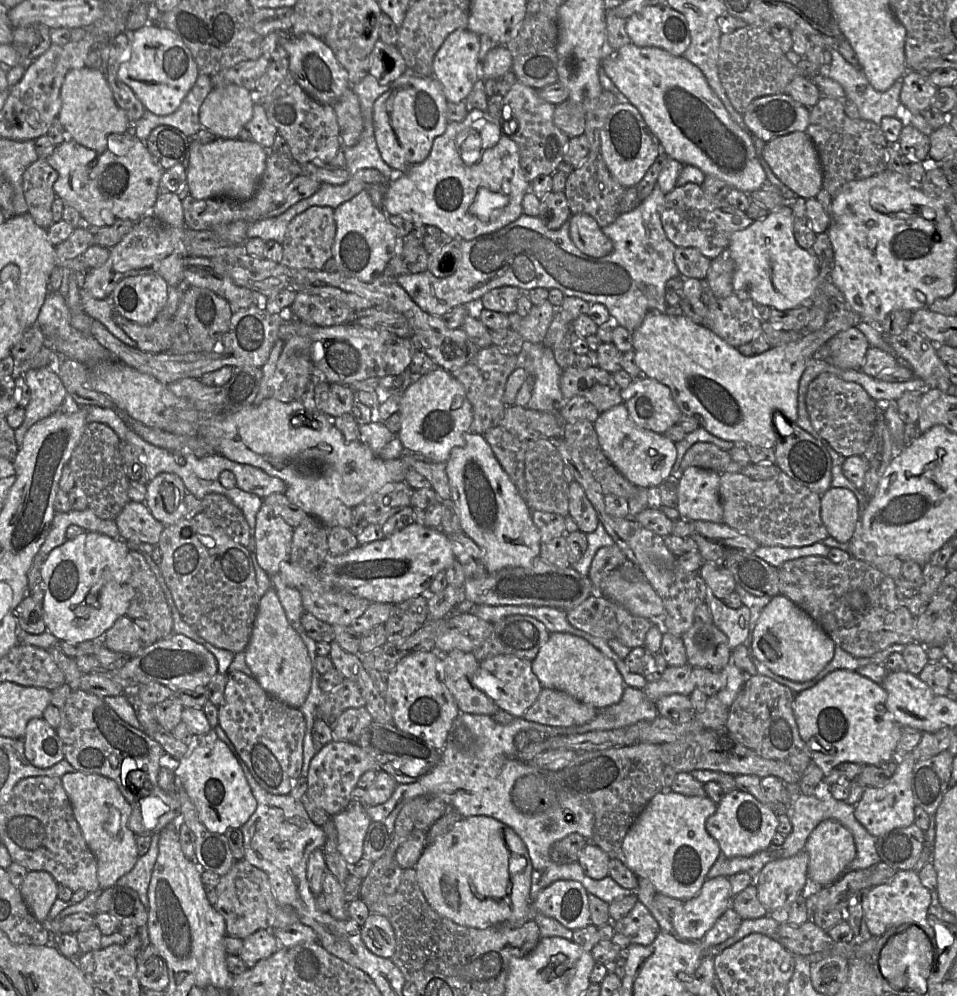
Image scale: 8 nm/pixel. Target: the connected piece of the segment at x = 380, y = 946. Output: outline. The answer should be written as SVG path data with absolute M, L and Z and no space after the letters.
M370 914L361 927L366 947L375 955L391 958L396 948L396 936L390 921L381 914Z

